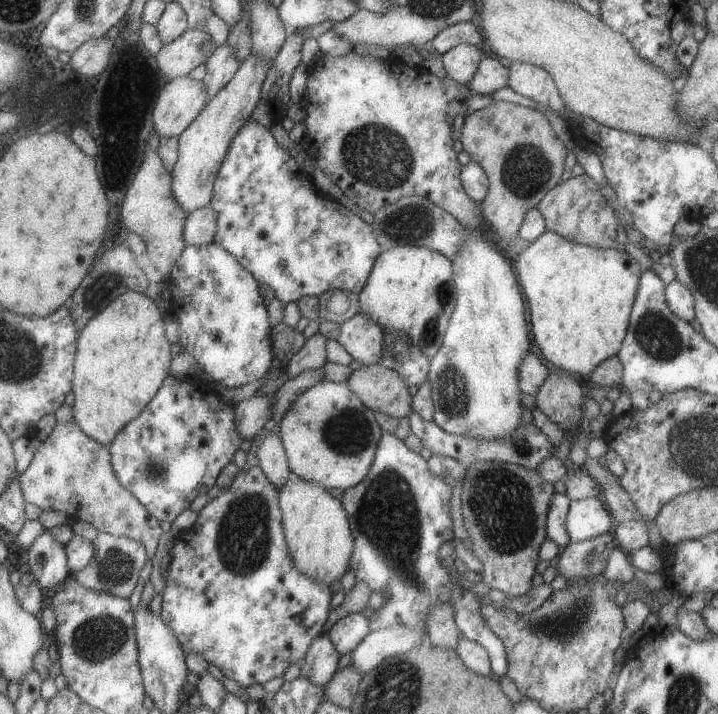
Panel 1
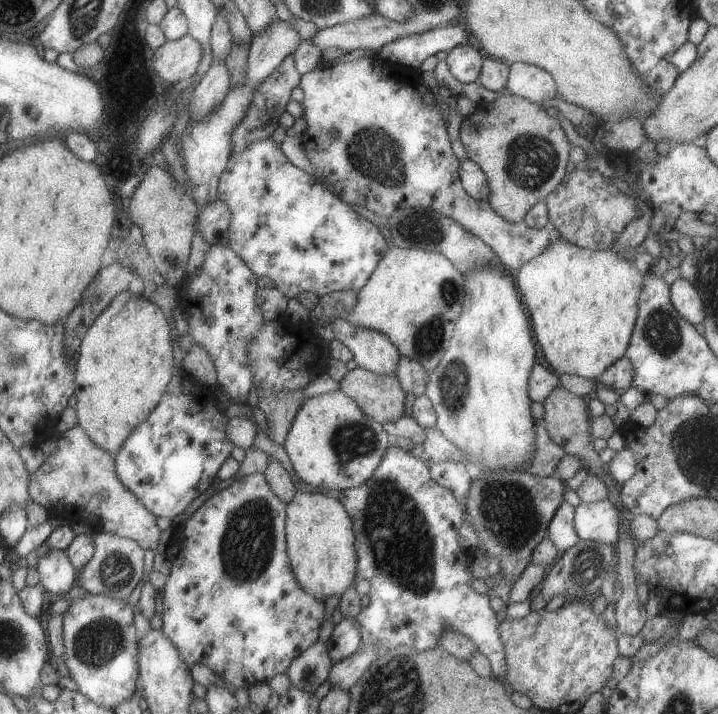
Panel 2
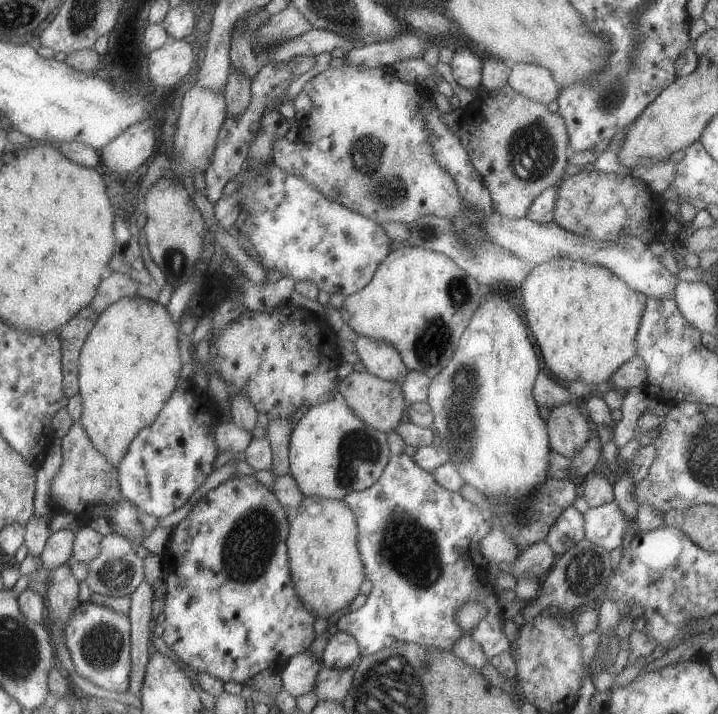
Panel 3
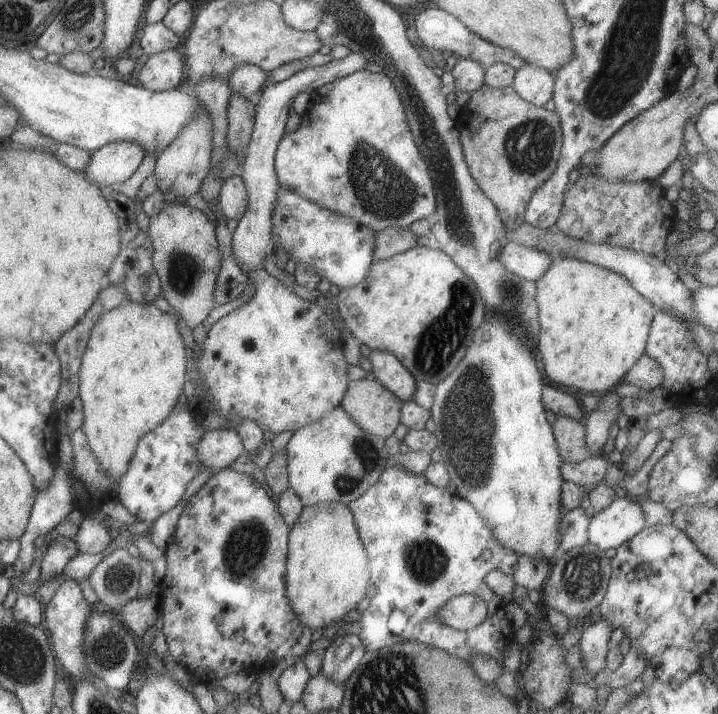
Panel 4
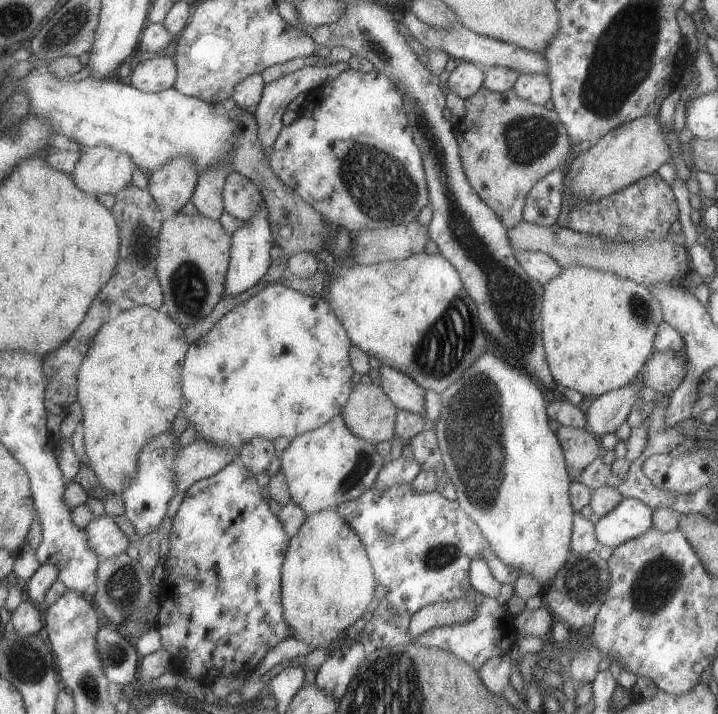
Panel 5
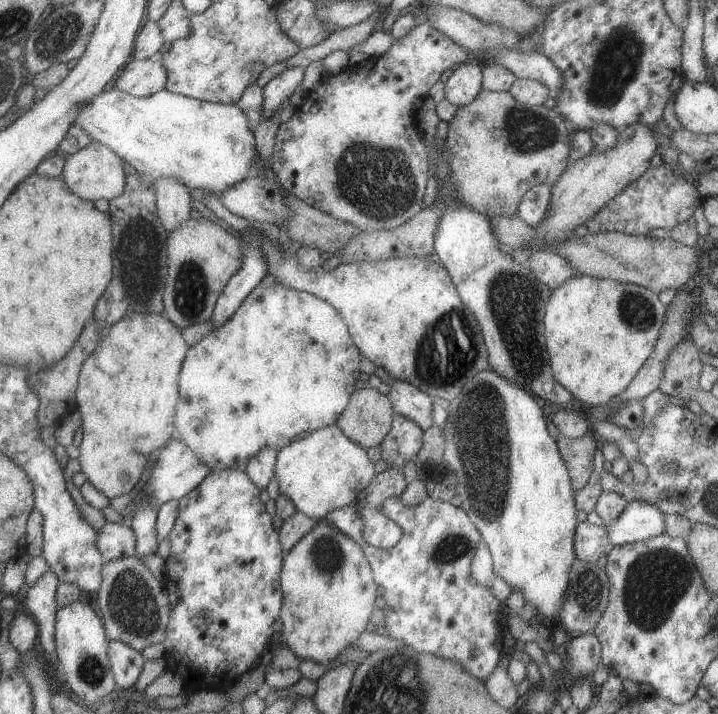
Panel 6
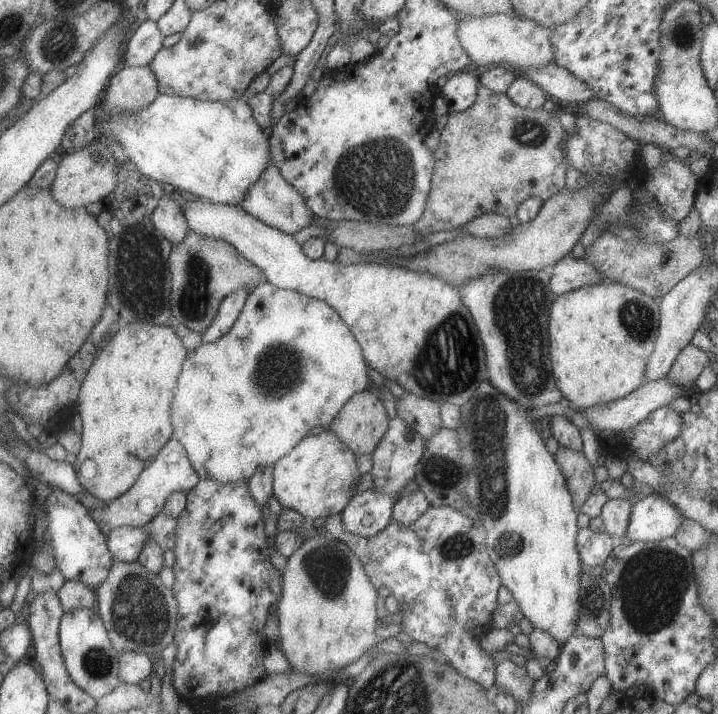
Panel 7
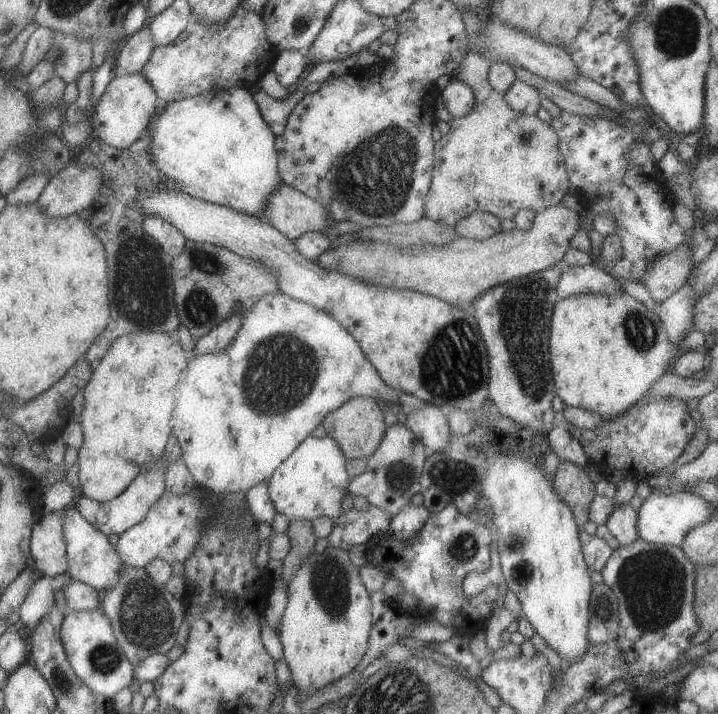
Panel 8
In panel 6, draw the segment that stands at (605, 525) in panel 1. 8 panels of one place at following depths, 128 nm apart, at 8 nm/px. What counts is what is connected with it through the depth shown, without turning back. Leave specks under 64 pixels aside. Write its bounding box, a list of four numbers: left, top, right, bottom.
[604,501,665,546]

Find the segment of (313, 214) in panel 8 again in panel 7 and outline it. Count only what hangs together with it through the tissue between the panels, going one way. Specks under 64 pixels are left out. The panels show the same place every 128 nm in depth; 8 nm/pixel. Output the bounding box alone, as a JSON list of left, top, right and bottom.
[238,161,314,235]

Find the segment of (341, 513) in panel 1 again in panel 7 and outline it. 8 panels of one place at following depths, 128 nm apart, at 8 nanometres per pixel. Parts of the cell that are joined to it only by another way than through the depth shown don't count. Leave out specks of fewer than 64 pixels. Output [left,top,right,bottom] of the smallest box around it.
[277,531,381,675]

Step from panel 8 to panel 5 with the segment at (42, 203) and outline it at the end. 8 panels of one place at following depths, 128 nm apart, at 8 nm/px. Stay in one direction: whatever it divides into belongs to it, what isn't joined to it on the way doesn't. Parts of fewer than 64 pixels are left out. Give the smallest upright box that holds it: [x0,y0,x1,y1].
[71,145,135,195]

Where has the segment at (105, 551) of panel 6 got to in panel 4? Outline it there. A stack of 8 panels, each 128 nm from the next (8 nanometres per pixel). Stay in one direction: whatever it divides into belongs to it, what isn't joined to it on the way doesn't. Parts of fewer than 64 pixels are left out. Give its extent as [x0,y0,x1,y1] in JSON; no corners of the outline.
[73,515,114,554]

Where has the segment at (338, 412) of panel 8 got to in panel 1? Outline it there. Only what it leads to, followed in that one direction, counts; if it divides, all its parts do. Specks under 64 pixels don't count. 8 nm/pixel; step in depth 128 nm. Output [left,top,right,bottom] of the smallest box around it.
[346,364,412,417]

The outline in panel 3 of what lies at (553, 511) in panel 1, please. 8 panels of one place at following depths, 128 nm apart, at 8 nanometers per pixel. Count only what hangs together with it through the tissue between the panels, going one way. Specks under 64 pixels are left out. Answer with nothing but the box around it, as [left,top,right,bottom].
[544,506,584,556]

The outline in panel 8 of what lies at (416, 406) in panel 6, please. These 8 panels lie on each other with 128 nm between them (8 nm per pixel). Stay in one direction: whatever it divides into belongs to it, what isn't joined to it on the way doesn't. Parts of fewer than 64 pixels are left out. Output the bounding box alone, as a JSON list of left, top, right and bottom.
[405,405,450,453]

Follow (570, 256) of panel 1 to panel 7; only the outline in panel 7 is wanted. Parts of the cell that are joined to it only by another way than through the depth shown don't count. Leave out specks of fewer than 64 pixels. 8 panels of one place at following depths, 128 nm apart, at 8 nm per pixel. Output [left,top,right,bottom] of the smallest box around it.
[548,280,660,410]

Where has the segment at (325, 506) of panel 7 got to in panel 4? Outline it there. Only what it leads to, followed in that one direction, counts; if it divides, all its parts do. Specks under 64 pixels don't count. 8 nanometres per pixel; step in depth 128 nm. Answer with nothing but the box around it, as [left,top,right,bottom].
[284,408,389,506]

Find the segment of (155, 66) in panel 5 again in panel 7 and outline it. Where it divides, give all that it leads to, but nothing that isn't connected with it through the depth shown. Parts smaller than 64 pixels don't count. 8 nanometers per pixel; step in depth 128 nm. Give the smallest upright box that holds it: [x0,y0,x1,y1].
[98,65,160,111]

